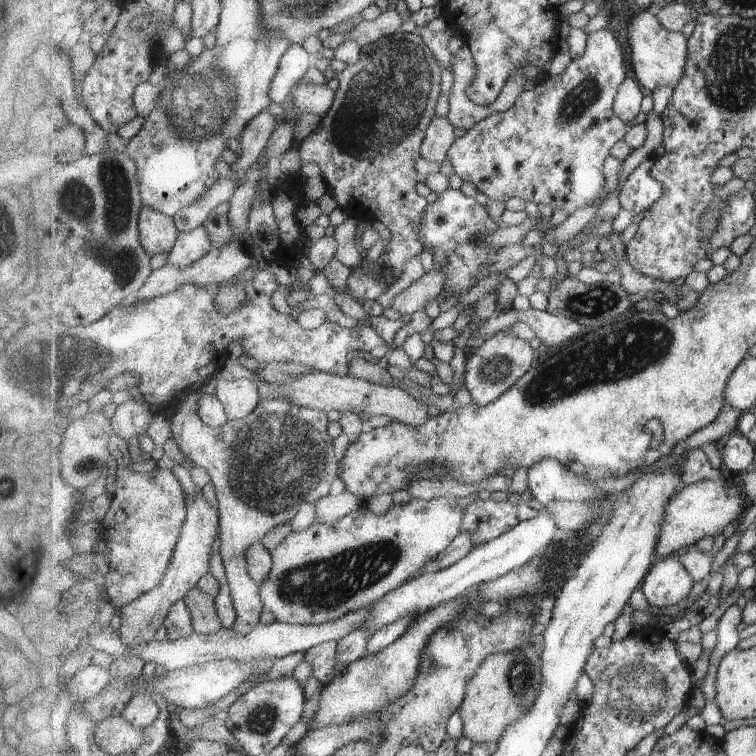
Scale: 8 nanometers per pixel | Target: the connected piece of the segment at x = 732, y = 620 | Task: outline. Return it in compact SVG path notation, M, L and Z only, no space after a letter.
M737 604L731 605L721 617L719 621L717 632L718 632L718 643L715 650L709 656L715 664L719 664L721 659L729 654L732 650L737 649L737 644L741 642L741 636L739 636L739 622L743 622L743 609L739 608Z

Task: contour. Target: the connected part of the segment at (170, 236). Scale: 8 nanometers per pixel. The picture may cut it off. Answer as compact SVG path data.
M143 207L140 214L140 241L151 255L161 252L169 254L177 242L180 230L177 230L172 216Z

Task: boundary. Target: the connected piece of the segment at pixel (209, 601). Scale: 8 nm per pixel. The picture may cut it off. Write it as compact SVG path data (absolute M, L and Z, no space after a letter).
M193 587L184 598L192 612L194 628L200 635L212 635L224 626L216 609L216 597L199 587Z

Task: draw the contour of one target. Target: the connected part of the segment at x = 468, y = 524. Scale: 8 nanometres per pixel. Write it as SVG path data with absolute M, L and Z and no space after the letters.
M496 499L475 500L464 510L464 522L462 524L463 532L469 532L475 536L474 546L479 547L488 543L498 536L513 530L518 524L519 514L517 514L517 503L506 501L496 502Z

